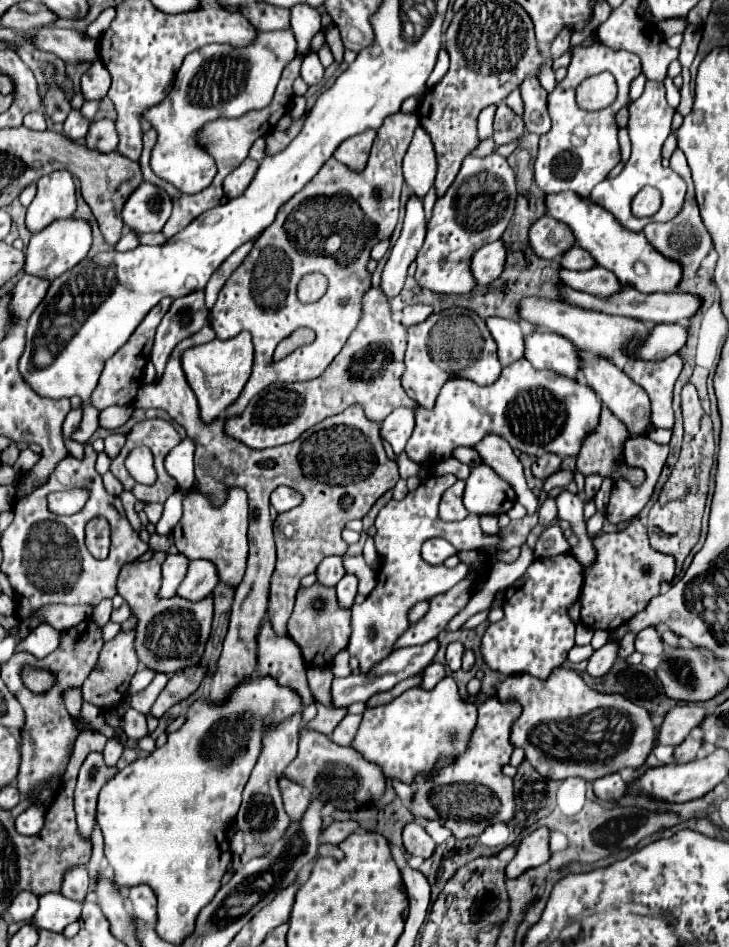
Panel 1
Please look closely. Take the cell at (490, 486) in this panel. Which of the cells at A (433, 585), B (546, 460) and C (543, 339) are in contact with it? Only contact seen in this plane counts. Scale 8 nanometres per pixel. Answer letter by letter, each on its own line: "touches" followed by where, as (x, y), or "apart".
A: touches (474, 513)
B: apart
C: apart

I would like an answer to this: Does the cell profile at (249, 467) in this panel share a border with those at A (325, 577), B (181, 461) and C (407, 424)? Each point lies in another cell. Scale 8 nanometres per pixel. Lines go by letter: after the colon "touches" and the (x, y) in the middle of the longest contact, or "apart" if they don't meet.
A: touches (327, 557)
B: touches (193, 460)
C: touches (379, 431)

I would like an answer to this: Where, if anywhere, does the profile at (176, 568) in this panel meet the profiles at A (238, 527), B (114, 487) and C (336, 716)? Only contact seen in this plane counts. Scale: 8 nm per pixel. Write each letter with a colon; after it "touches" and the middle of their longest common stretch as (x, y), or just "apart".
A: touches (184, 555)
B: apart
C: apart

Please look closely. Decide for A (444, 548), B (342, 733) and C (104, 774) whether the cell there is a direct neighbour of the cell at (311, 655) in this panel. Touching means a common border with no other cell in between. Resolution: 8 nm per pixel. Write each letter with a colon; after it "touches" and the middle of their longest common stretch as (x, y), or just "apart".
A: apart
B: apart
C: apart

